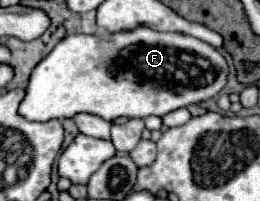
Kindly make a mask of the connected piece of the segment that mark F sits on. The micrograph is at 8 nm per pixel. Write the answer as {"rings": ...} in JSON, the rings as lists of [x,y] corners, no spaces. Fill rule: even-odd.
{"rings":[[[137,27],[123,33],[105,35],[69,35],[31,71],[19,115],[29,121],[47,123],[51,119],[73,119],[77,113],[99,115],[105,121],[119,117],[163,117],[175,109],[215,97],[227,83],[227,63],[221,53],[205,41],[185,33],[161,33],[149,27]]]}

